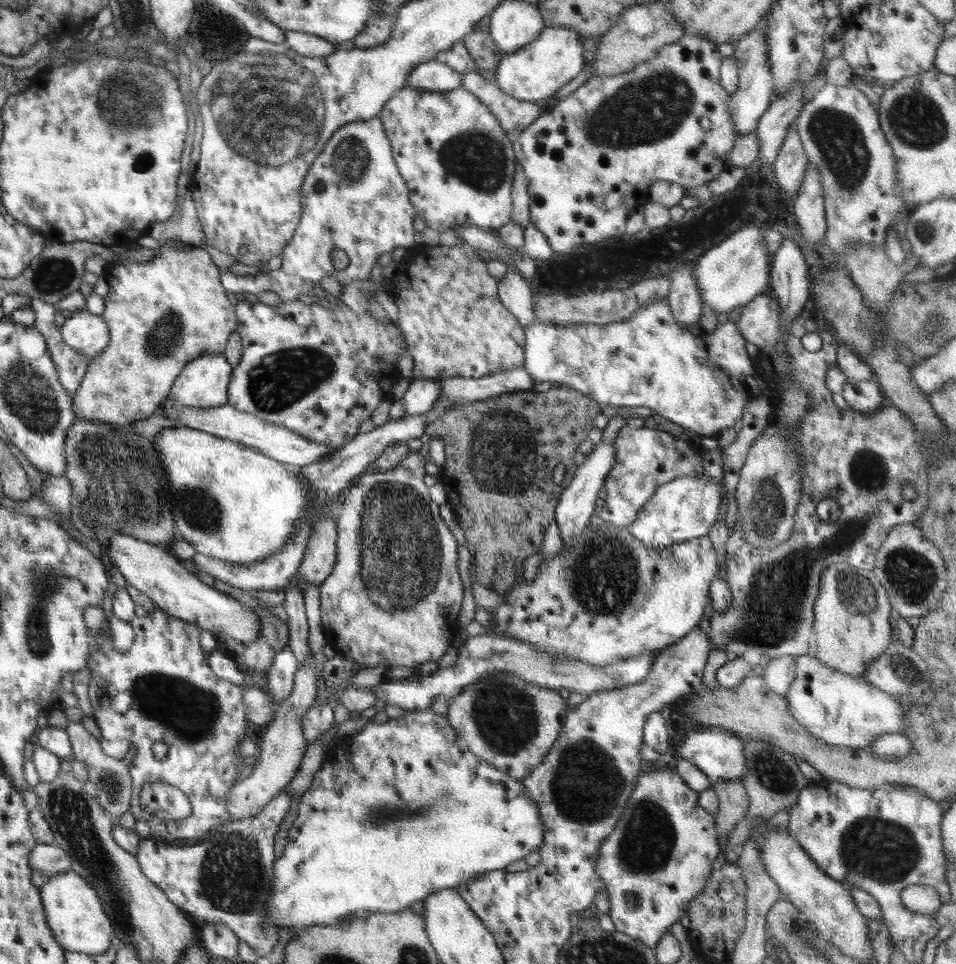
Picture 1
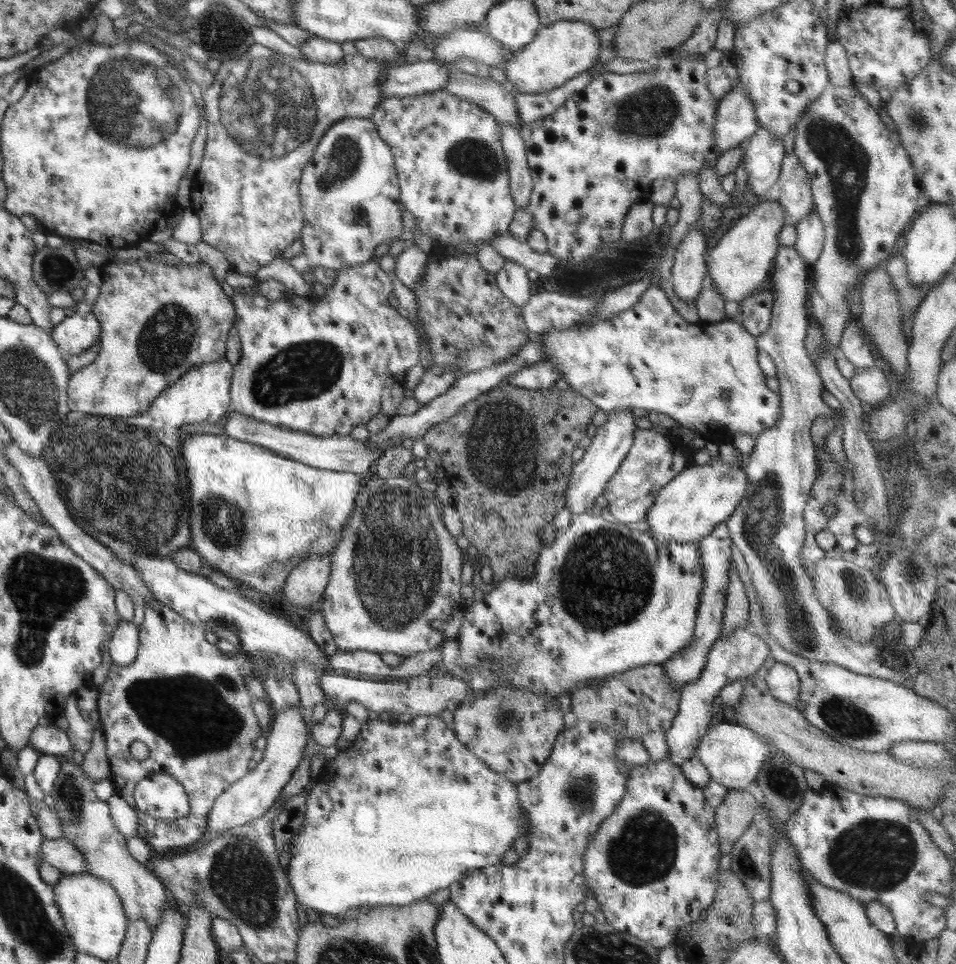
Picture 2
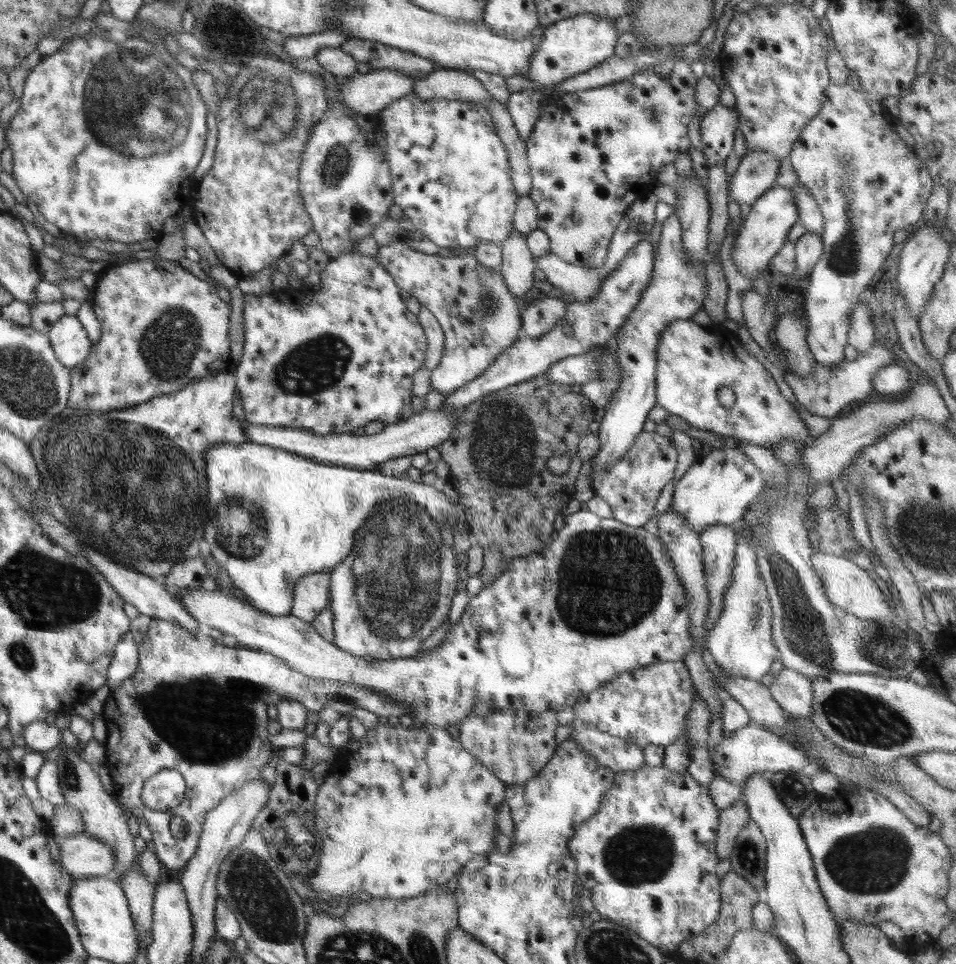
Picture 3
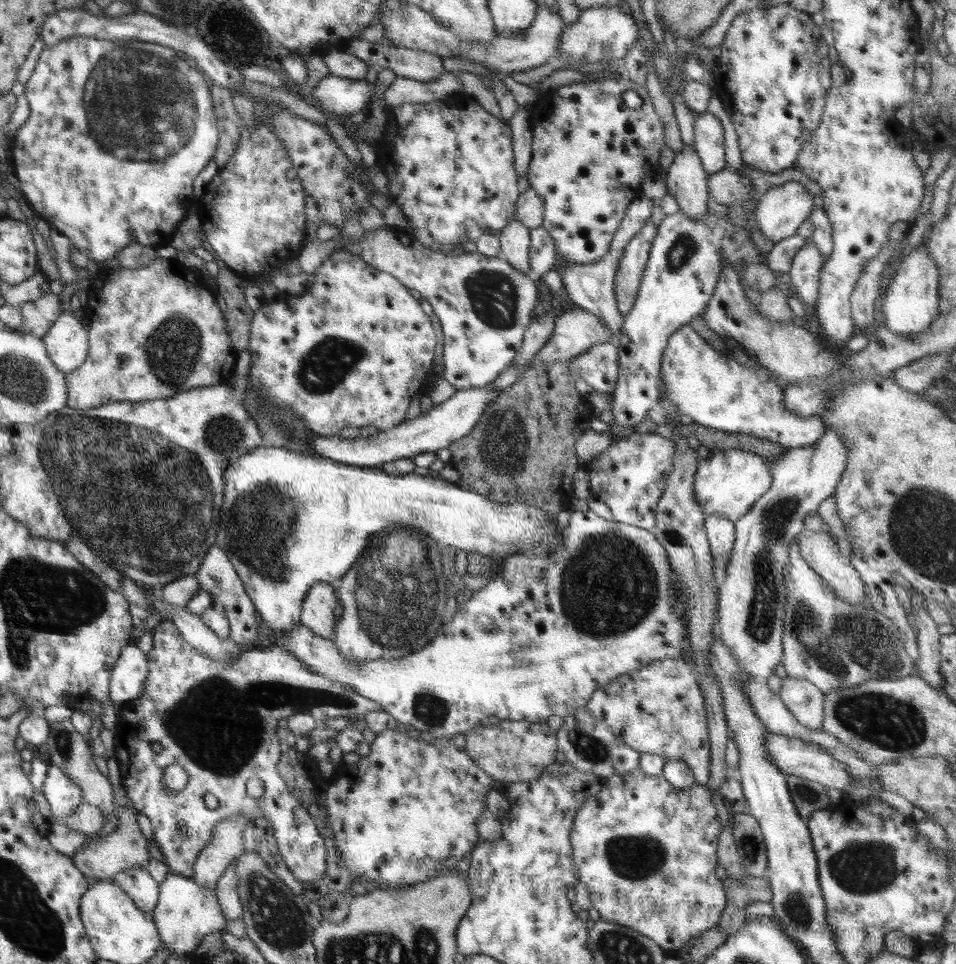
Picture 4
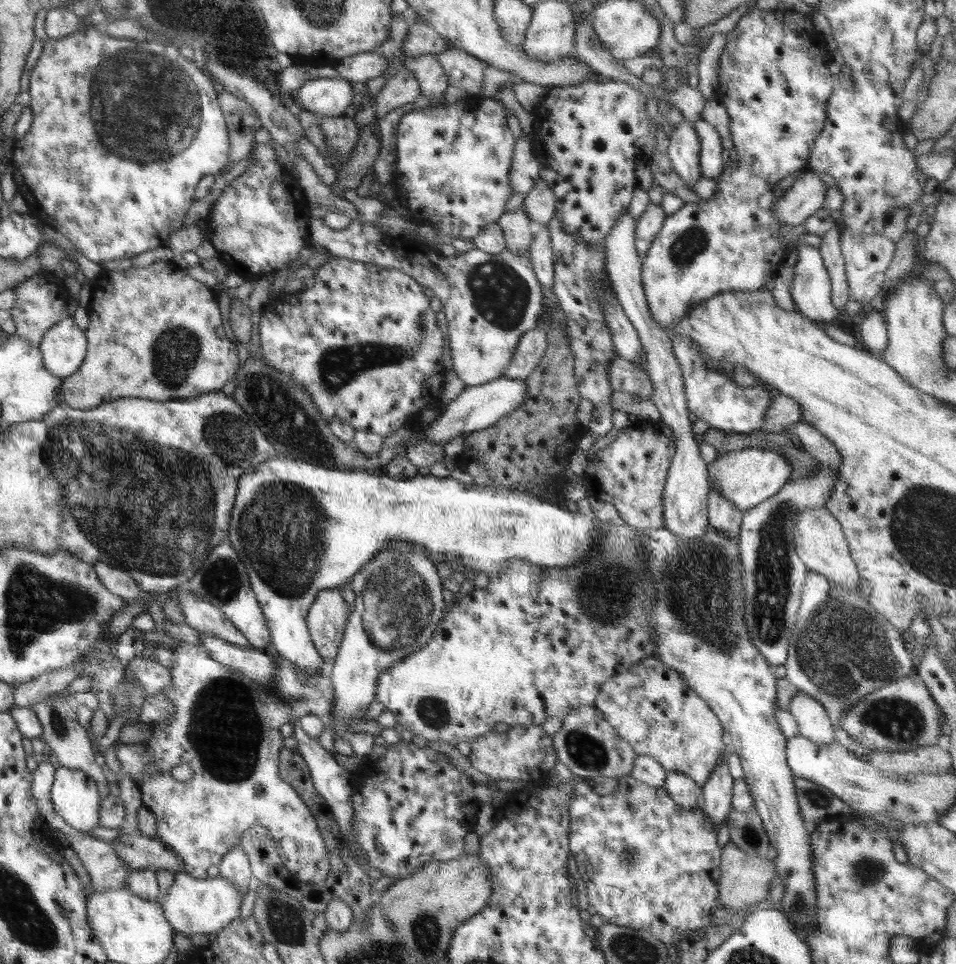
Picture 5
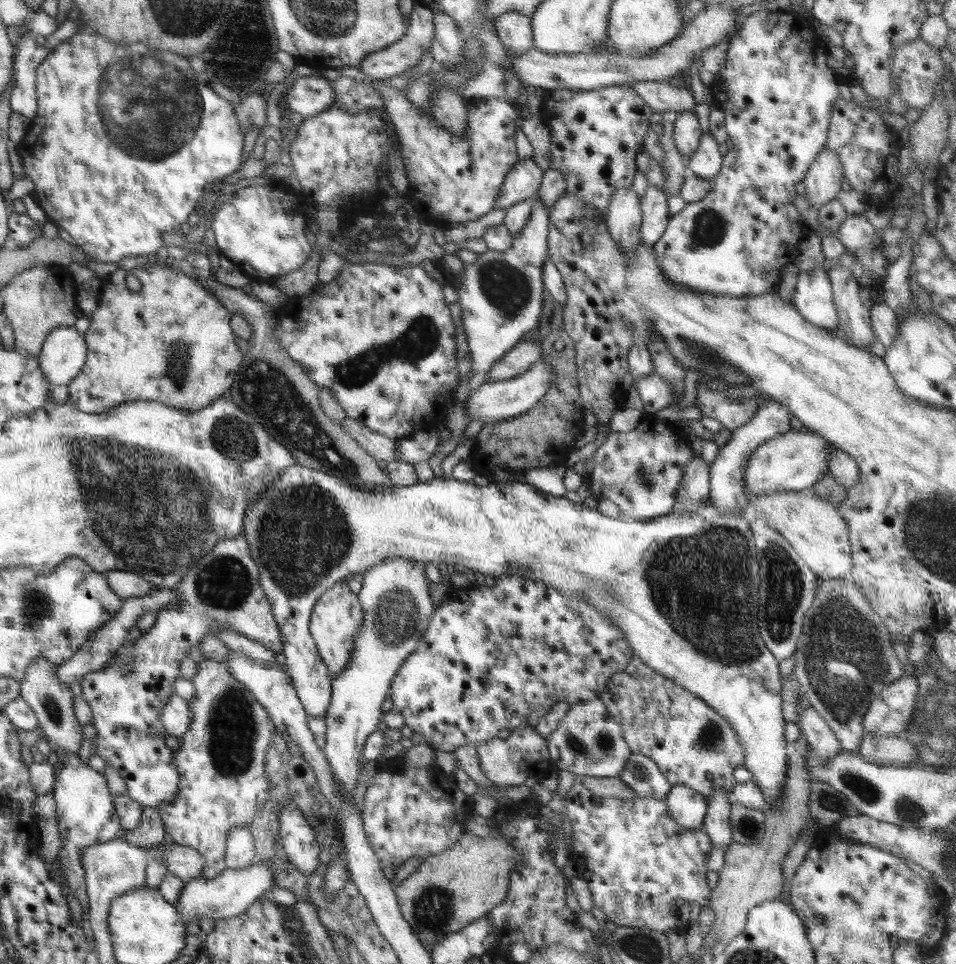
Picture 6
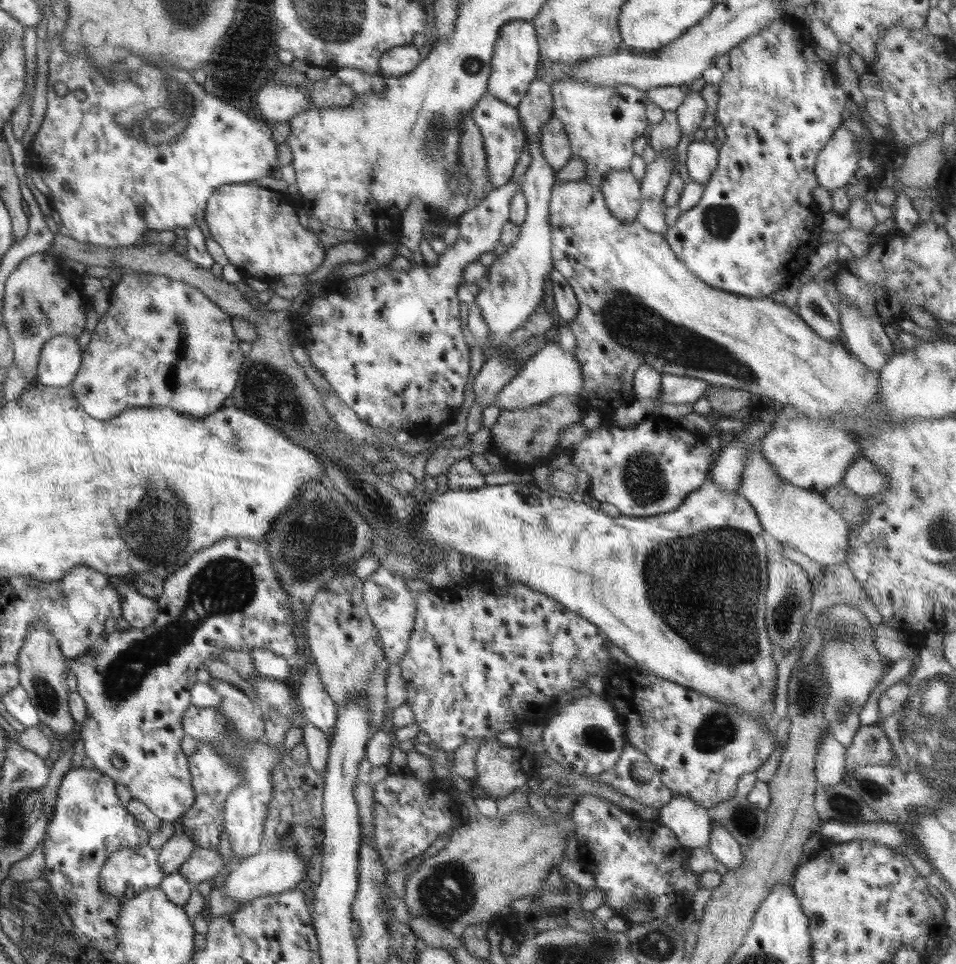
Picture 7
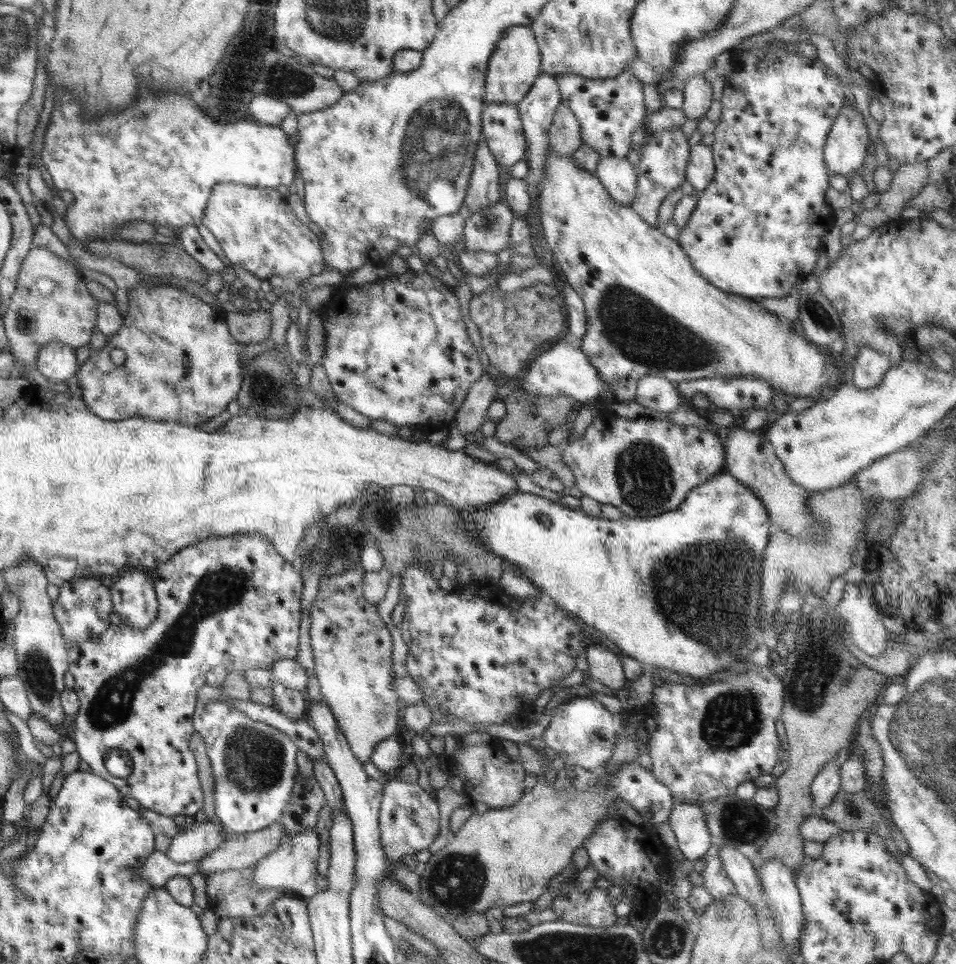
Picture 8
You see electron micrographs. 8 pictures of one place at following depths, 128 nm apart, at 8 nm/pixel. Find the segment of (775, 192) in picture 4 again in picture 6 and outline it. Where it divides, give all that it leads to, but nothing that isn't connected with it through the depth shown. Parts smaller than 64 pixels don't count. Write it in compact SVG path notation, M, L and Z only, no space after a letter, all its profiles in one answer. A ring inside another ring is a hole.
M822 149L802 178L806 199L821 206L836 197L844 181L844 167L832 149Z

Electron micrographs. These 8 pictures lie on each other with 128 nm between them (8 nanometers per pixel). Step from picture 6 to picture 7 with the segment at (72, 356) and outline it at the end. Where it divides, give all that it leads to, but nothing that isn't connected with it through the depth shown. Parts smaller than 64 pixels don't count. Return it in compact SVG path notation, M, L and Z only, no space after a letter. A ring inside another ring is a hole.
M56 336L43 346L37 367L37 380L44 386L69 387L82 368L78 338Z

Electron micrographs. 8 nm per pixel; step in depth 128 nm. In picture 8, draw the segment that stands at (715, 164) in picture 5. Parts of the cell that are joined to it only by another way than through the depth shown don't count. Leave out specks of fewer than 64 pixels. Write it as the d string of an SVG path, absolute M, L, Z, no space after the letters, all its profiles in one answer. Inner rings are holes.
M702 142L691 146L685 176L693 188L701 193L712 182L714 173L712 148Z

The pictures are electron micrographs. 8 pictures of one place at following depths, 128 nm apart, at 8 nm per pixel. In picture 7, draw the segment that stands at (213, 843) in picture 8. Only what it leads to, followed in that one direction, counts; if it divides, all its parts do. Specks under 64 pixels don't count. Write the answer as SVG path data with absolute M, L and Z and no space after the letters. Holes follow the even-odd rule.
M186 834L172 836L159 850L158 865L166 874L178 873L183 861L198 848L197 842Z

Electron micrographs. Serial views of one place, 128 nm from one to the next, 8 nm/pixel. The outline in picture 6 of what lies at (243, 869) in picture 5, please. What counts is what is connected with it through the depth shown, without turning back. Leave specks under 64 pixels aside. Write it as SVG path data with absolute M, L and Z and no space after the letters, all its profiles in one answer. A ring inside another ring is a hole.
M250 824L238 825L230 829L225 845L225 863L227 869L242 869L256 860L254 838Z

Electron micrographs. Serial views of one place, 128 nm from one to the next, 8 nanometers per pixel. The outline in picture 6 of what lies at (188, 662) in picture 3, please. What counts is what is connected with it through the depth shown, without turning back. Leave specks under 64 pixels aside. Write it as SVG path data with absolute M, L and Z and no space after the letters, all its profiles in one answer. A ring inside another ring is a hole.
M211 659L198 662L197 672L191 680L196 696L188 700L192 724L190 730L180 736L180 747L174 750L174 763L181 773L179 796L175 802L158 810L169 841L194 848L202 854L204 868L200 876L206 879L216 878L227 869L225 845L230 829L244 823L251 824L261 808L264 811L263 805L269 798L264 763L266 751L272 745L272 737L277 730L264 706L261 706L245 685L230 674L229 669L226 664ZM289 803L280 807L277 830L288 861L302 876L316 873L320 865L319 845L312 826L304 821L298 807Z

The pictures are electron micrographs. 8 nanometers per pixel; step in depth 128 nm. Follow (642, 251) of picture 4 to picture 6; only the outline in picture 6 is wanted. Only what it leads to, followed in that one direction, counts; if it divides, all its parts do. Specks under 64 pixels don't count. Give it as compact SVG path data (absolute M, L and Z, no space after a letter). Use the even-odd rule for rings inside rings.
M648 185L641 198L642 220L640 223L640 243L653 247L664 234L671 217L665 191L655 185Z

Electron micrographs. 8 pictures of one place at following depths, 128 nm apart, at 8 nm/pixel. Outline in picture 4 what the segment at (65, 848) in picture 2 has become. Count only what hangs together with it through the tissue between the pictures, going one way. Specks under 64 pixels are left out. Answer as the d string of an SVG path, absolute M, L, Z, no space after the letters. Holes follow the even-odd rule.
M124 790L124 792L128 806L122 808L119 812L119 824L116 826L114 832L100 838L89 838L80 848L81 850L79 849L78 853L76 851L73 854L74 865L80 867L80 871L91 881L95 879L110 879L123 870L134 868L136 865L146 867L146 864L150 862L149 847L153 846L154 840L149 841L141 832L137 818L135 818L138 813L135 810L134 804L130 801L126 790Z

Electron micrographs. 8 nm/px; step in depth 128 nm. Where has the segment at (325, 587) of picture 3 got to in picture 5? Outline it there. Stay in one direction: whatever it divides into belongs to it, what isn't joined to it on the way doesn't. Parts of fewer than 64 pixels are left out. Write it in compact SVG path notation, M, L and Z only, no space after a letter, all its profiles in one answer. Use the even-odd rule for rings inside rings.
M334 588L321 590L306 614L312 642L326 663L332 663L338 654L350 612L339 588Z

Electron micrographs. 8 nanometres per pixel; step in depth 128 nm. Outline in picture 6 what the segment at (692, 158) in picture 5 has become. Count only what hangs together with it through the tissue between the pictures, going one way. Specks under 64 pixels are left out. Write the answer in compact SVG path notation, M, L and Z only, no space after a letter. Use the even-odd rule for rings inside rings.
M682 111L676 119L672 139L676 143L676 149L683 158L692 157L692 153L700 144L701 136L700 122L696 118L695 111Z

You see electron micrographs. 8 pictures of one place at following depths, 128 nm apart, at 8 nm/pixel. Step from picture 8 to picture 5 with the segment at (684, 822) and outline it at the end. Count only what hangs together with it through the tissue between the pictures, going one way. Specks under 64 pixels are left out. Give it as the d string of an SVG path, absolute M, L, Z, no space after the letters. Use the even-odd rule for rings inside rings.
M672 771L667 774L663 787L669 798L680 809L690 811L701 808L702 788L689 776Z

